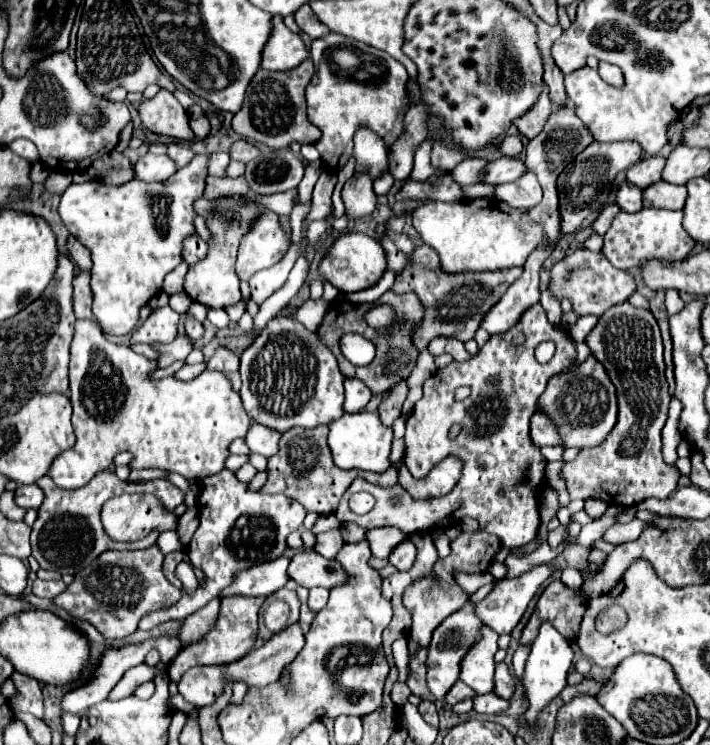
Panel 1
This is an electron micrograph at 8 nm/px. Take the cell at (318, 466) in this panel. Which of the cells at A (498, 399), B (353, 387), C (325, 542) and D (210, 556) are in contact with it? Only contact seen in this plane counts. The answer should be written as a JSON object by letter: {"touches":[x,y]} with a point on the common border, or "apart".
{"A":{"touches":[367,481]},"B":"apart","C":"apart","D":{"touches":[288,496]}}

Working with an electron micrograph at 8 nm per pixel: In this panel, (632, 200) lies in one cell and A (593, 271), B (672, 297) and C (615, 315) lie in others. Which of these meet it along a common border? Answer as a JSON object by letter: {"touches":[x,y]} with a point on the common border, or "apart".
{"A":"apart","B":"apart","C":"apart"}

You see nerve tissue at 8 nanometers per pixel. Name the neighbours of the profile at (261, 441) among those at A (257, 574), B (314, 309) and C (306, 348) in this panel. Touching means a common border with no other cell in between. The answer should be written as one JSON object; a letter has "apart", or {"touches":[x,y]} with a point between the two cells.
{"A":"apart","B":"apart","C":{"touches":[268,427]}}

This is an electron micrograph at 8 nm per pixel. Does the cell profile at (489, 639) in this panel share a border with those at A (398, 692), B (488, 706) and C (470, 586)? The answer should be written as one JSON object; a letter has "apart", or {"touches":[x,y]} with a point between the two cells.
{"A":"apart","B":{"touches":[485,693]},"C":"apart"}

